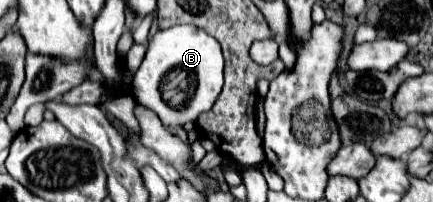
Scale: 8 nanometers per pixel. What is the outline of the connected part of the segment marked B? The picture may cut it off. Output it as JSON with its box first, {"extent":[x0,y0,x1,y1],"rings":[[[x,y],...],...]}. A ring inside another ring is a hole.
{"extent":[132,25,224,127],"rings":[[[176,25],[158,31],[150,39],[146,57],[134,73],[132,93],[134,99],[152,109],[166,127],[182,127],[188,121],[196,121],[200,113],[212,109],[224,85],[222,73],[224,57],[220,43],[198,27]],[[184,83],[192,83],[192,87],[188,87],[188,99],[184,99],[180,107],[176,107],[176,103],[168,103],[168,95],[172,95],[172,91],[184,91]]]}

